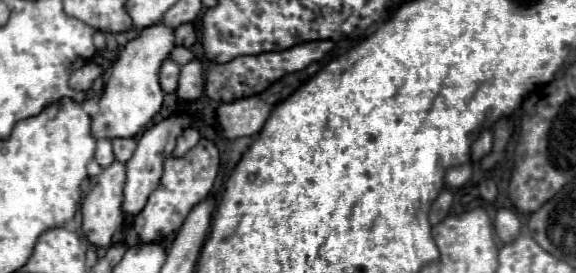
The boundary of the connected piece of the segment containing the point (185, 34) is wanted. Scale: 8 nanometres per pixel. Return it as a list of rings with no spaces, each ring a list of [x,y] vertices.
[[[183,23],[181,27],[175,29],[175,39],[177,39],[177,45],[183,45],[183,47],[193,47],[193,43],[197,41],[197,29],[193,23]]]

